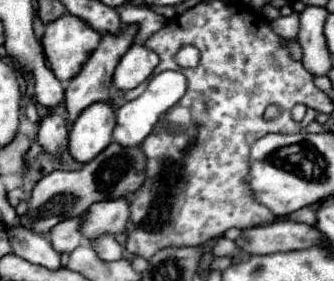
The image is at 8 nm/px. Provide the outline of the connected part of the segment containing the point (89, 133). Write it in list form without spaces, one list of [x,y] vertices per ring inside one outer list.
[[[93,103],[87,107],[69,131],[69,155],[79,163],[89,163],[109,143],[115,125],[115,109],[109,103]]]

